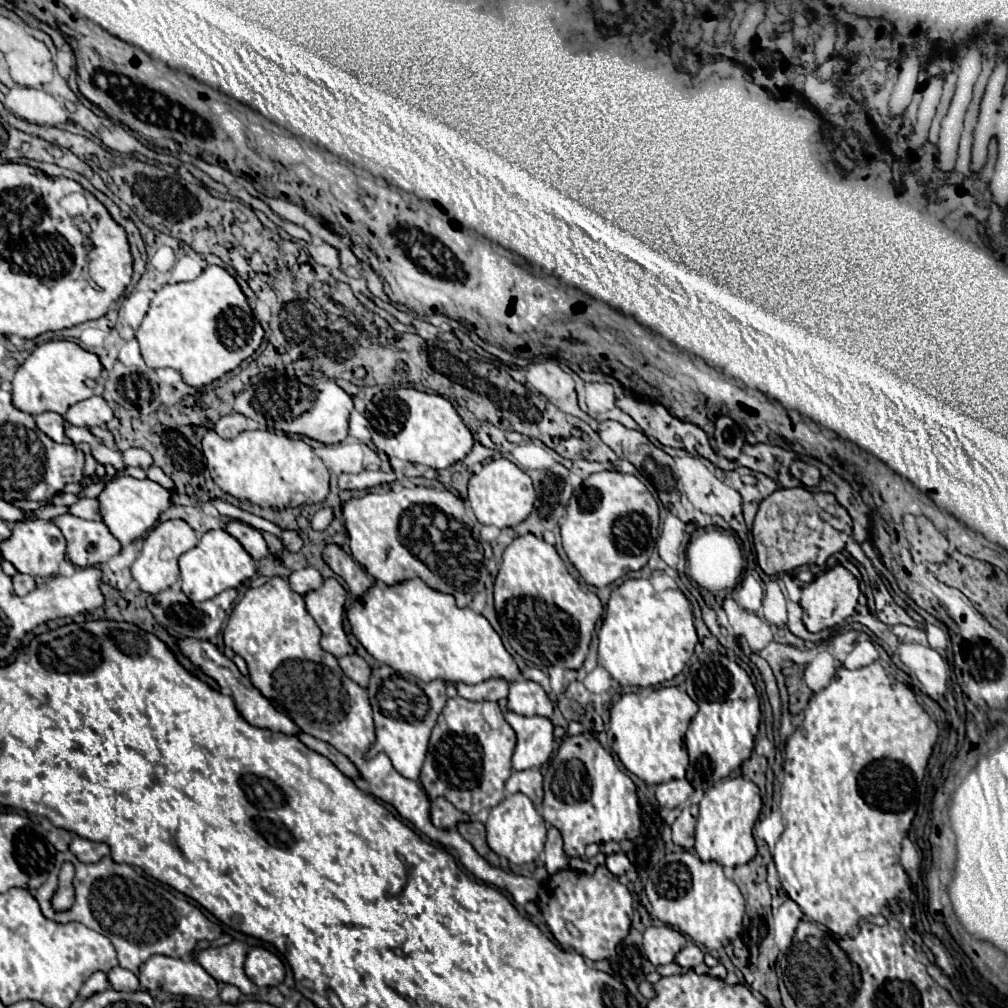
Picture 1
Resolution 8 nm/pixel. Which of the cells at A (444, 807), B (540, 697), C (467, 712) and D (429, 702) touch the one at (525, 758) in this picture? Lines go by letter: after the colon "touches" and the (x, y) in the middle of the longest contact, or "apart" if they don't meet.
A: apart
B: touches (523, 715)
C: touches (514, 733)
D: apart

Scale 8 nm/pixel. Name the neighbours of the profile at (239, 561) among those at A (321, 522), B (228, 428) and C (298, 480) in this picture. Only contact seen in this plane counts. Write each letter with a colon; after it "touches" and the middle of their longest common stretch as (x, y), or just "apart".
A: apart
B: apart
C: apart

